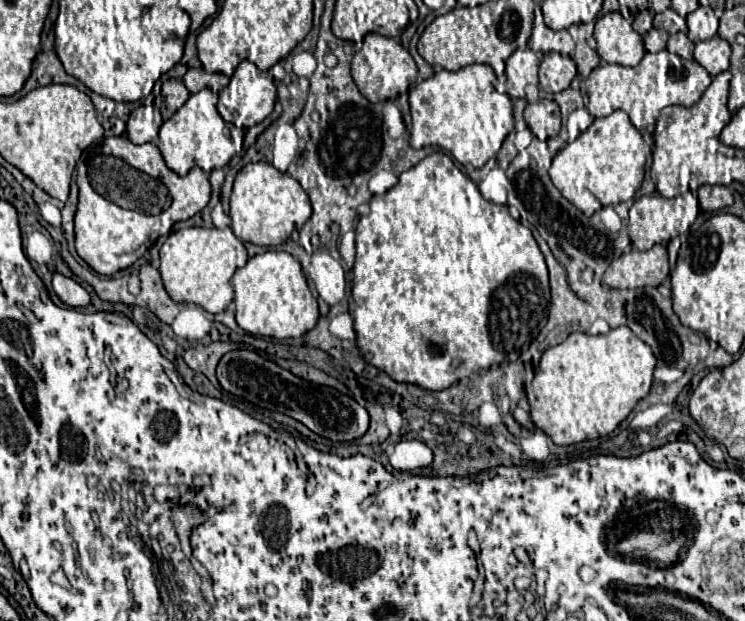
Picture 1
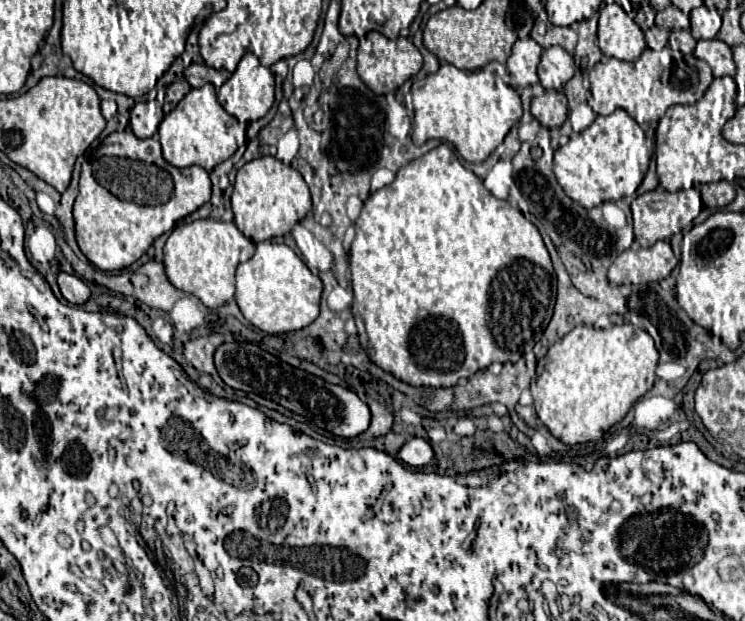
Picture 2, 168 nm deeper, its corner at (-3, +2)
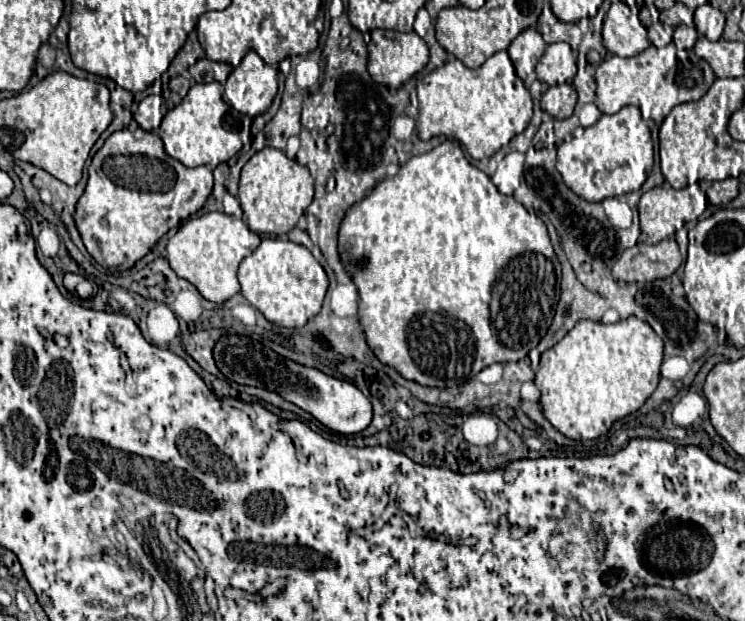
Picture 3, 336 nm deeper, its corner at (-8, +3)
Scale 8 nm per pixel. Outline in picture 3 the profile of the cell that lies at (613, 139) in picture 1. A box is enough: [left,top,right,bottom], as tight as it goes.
[556,105,654,203]

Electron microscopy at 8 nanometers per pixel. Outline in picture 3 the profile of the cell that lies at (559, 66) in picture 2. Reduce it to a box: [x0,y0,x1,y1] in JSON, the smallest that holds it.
[536,43,576,87]

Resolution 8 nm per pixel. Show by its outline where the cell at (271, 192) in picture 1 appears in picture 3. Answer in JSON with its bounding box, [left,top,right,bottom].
[238,149,314,235]

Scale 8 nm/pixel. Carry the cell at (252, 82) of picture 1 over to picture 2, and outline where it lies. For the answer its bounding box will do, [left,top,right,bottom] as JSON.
[217,54,275,122]

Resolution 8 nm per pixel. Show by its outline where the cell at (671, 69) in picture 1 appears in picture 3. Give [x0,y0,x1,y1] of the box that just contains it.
[595,43,716,125]

